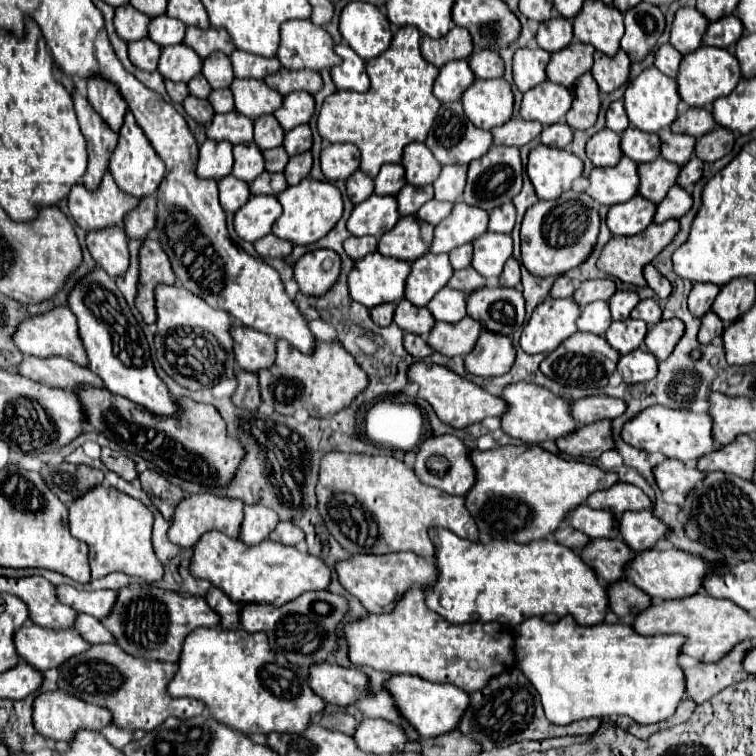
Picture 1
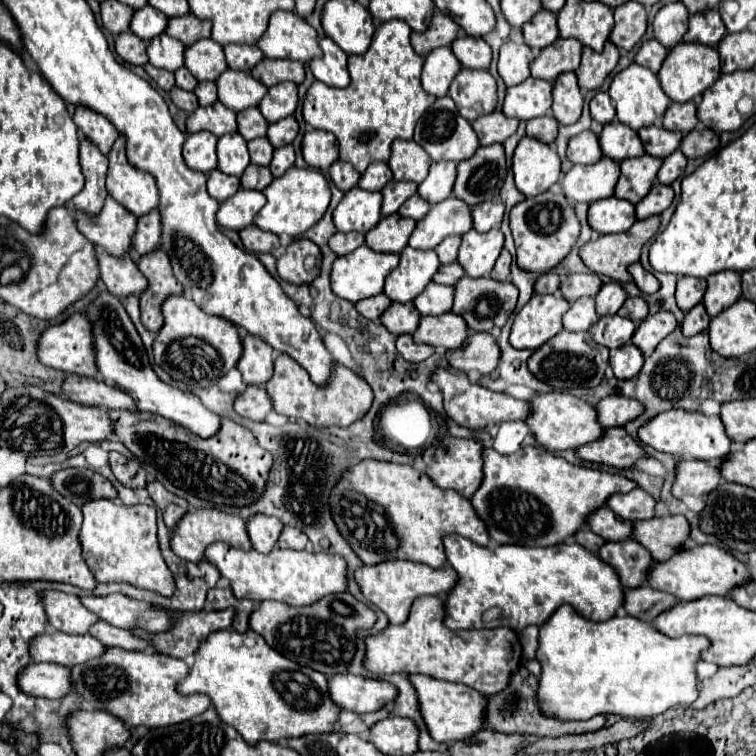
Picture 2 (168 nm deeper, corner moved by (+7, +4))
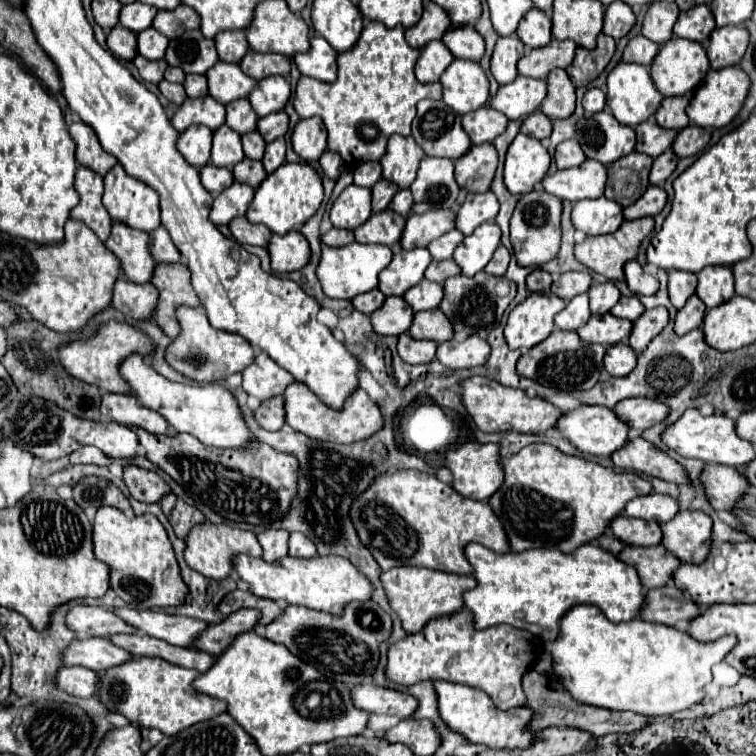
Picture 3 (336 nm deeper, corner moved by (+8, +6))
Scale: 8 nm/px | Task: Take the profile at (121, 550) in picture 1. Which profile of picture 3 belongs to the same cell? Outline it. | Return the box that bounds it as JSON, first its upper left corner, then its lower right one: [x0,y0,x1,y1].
[93,507,187,609]

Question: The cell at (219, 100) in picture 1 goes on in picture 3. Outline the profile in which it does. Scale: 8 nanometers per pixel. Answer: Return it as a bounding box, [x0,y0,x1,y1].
[183,75,209,99]

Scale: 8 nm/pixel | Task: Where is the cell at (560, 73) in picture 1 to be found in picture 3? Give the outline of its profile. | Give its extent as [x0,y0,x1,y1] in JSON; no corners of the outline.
[517,39,577,79]

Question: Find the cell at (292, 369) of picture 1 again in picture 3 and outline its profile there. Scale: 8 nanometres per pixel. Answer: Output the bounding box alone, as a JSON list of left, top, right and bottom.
[283,381,381,443]

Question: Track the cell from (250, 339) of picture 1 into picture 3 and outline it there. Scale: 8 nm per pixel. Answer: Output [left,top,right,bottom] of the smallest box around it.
[243,351,293,401]

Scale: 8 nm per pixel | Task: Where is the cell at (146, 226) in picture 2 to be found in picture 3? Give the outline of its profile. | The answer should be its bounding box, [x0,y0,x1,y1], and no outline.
[149,225,181,263]

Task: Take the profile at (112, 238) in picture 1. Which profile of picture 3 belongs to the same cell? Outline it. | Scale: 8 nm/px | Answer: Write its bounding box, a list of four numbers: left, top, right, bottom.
[113,277,159,319]

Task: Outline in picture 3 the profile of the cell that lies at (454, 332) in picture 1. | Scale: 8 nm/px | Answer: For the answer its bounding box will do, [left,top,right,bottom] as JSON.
[409,309,453,343]

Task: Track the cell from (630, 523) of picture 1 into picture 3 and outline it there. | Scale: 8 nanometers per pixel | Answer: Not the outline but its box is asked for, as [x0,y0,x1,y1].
[659,511,713,563]

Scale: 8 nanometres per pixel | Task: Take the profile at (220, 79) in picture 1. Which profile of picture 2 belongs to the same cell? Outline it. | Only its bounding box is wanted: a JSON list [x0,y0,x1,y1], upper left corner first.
[184,39,226,81]

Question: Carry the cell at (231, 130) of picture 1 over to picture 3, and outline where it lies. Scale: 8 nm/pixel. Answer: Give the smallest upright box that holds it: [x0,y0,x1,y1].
[173,97,225,131]

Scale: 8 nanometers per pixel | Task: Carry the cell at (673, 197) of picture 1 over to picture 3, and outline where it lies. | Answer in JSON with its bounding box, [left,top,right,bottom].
[623,185,667,219]

